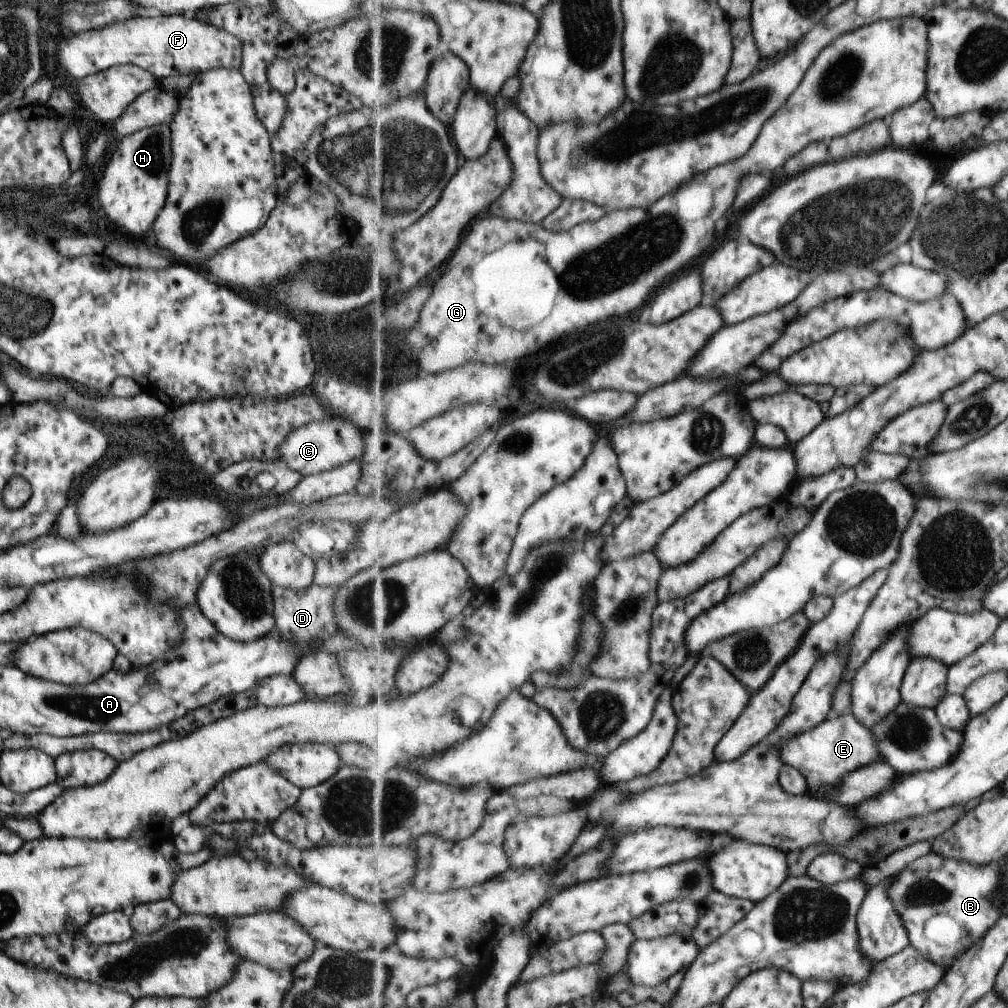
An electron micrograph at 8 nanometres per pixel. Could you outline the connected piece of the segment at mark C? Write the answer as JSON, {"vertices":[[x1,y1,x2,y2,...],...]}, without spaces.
{"vertices":[[331,418,325,422,310,422,292,430,282,441,279,460,302,476,314,475,346,462,362,458,363,434,345,418]]}

